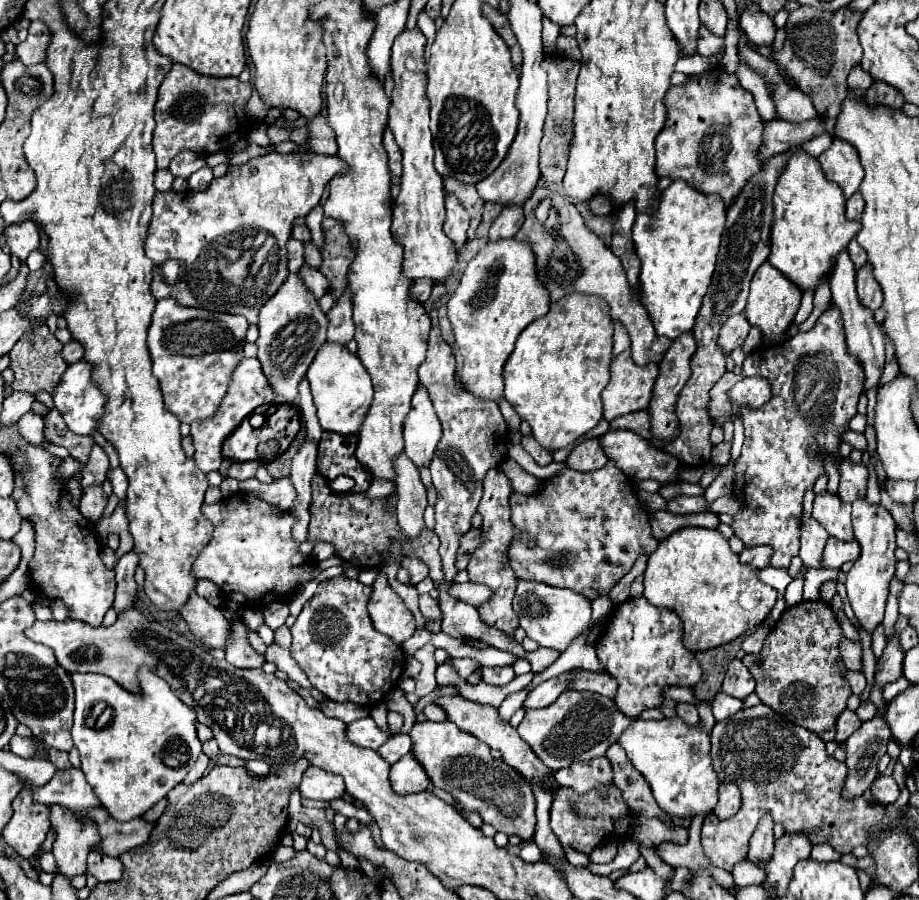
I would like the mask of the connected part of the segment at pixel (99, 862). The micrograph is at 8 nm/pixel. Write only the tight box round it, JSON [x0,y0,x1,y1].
[87,851,123,883]

